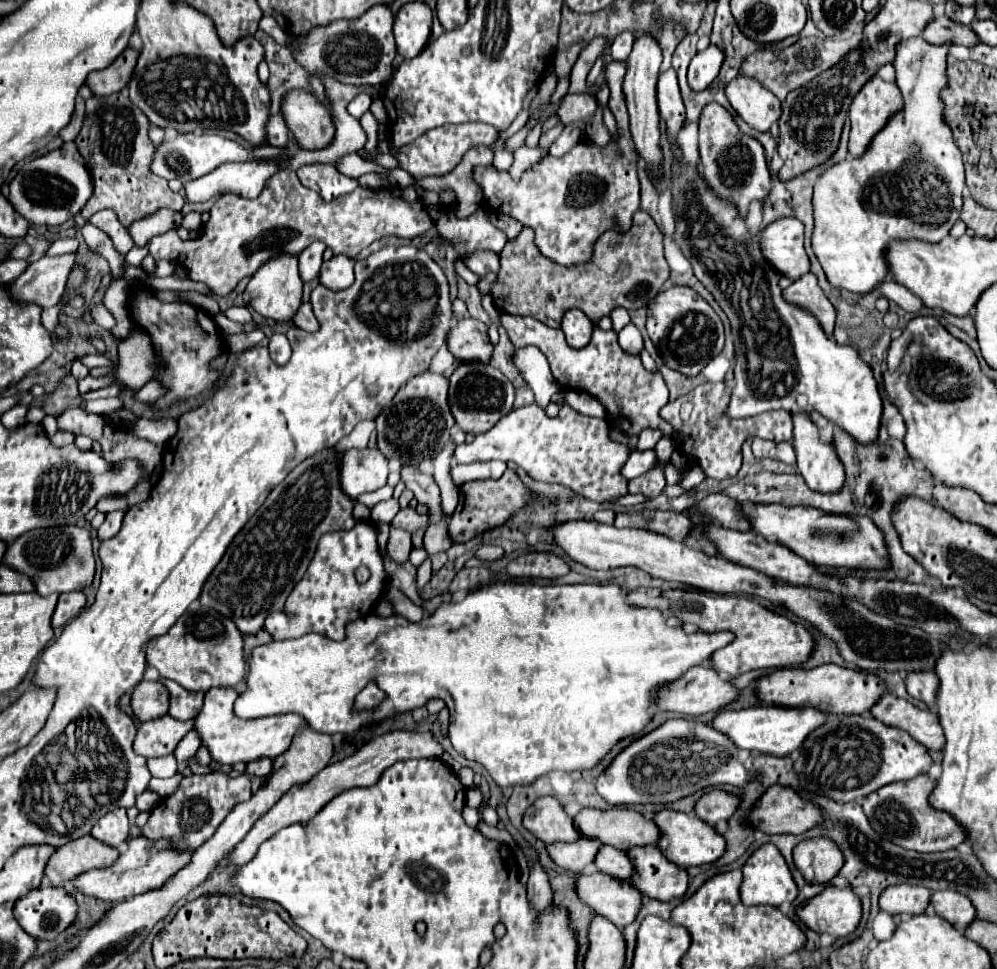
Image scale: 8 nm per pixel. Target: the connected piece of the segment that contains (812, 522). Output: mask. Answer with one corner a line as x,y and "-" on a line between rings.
742,506
752,522
752,530
766,536
768,540
782,542
798,556
814,562
816,566
846,566
856,570
882,570
886,566
886,544
882,532
870,518
864,516
834,516
822,514
816,508
804,506

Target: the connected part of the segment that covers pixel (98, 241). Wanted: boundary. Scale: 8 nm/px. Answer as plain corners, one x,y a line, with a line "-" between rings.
86,224
80,232
82,232
82,238
88,244
88,248
94,250
94,252
98,252
100,256
104,256
108,260
108,264
112,268
112,276
114,278
122,278
124,258
114,250
114,244
112,244
110,236
104,234
100,228
96,228
92,224

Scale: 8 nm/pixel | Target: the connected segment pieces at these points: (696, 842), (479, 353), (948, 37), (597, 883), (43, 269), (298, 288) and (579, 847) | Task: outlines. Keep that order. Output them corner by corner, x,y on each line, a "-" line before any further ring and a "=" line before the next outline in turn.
662,810
658,814
654,814
654,822
658,824
658,828
662,830
662,838
658,840
658,848
662,850
662,854
678,864
678,866
700,866
700,864
712,864
716,862
724,850
726,850
726,840
722,834
716,832
714,826
702,822
696,814
684,814
684,812
674,812
674,810
=
474,318
458,320
448,332
448,350
460,362
488,364
492,358
492,344
488,338
488,326
=
946,16
932,20
924,28
922,38
930,44
946,44
948,42
948,44
960,44
966,48
972,48
978,44
976,34
968,26
962,26
960,22
954,22
=
582,874
576,882
578,896
596,914
614,922
620,930
632,924
642,908
642,894
630,880
618,880
608,874
=
76,252
64,256
44,256
32,262
16,282
8,284
8,290
14,300
20,298
20,302
32,302
42,308
52,308
60,302
68,274
76,262
=
280,254
276,258
270,258
262,268
254,272
242,298
246,306
254,308
258,314
266,318
272,318
276,322
292,320
302,304
302,280
298,274
298,256
=
580,838
574,844
550,844
548,854
552,860
572,872
582,872
590,862
594,862
602,842
590,840
590,838

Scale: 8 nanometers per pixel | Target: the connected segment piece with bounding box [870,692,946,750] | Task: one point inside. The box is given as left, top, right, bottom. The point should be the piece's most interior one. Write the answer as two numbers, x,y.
923,725

